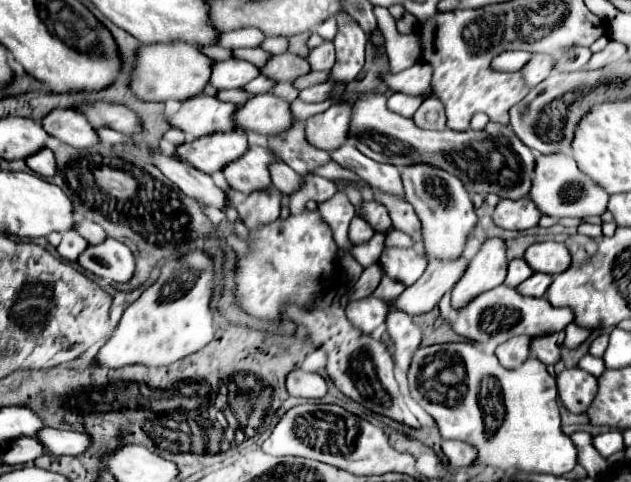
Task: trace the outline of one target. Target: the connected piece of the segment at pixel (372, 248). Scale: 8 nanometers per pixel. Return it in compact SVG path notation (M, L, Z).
M375 233L371 241L367 241L367 243L363 243L363 245L355 245L355 249L353 249L355 259L357 259L363 267L375 265L375 263L379 261L381 251L383 251L383 239L386 239L386 235L383 233Z

